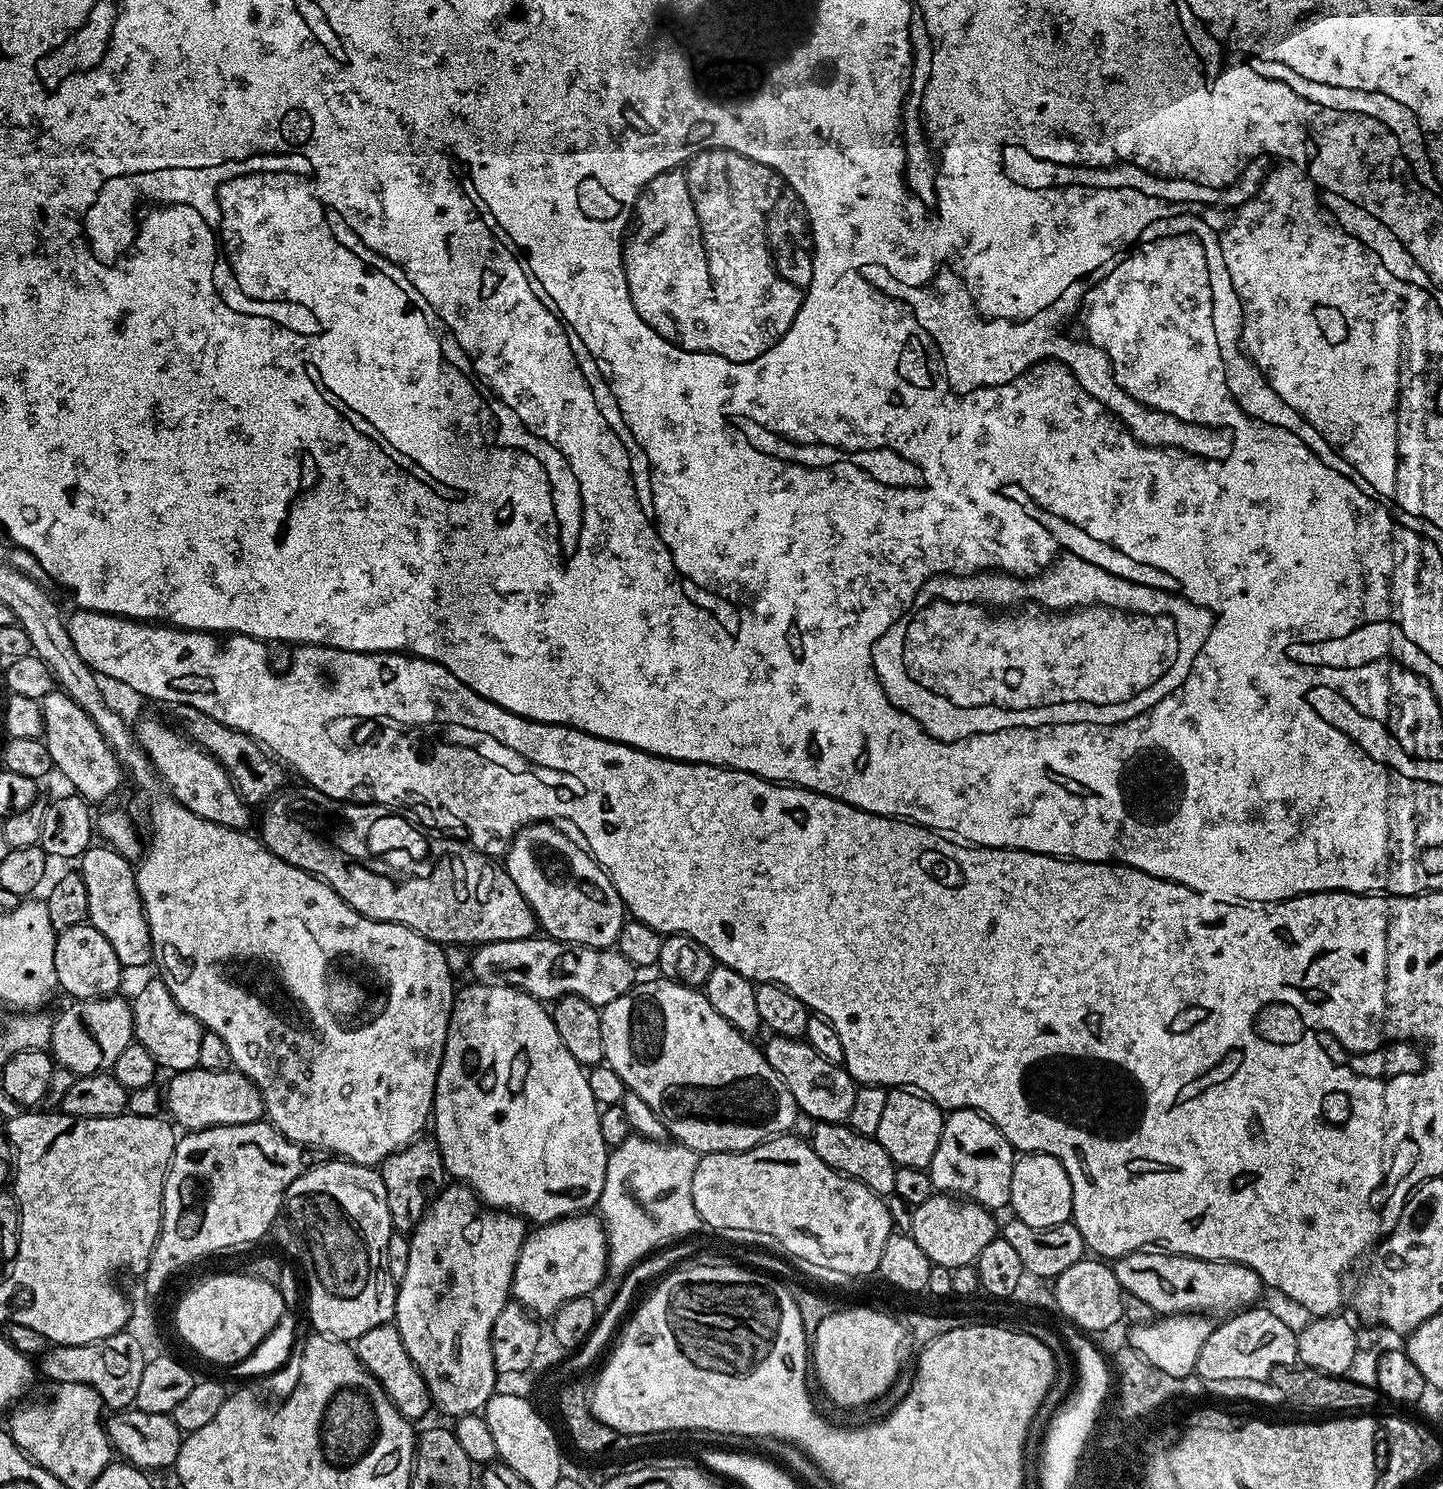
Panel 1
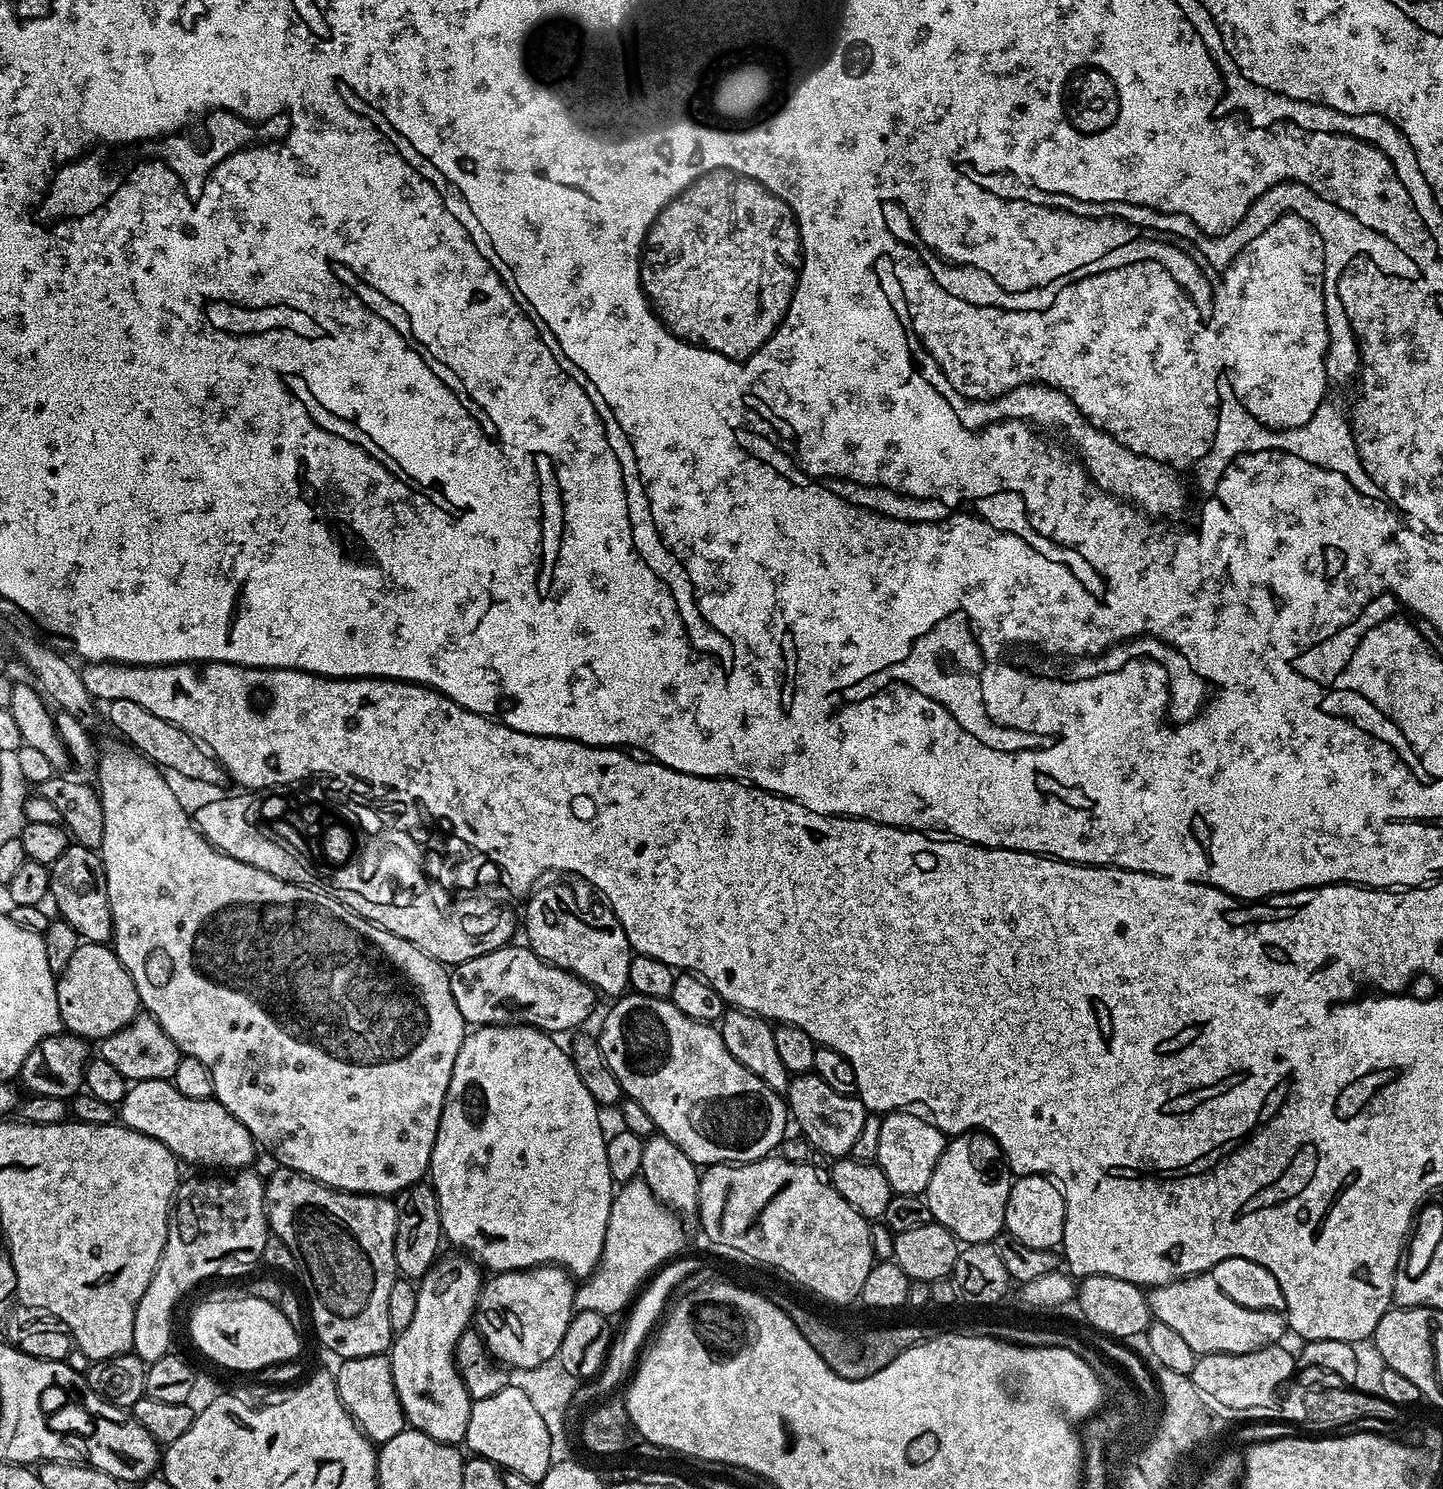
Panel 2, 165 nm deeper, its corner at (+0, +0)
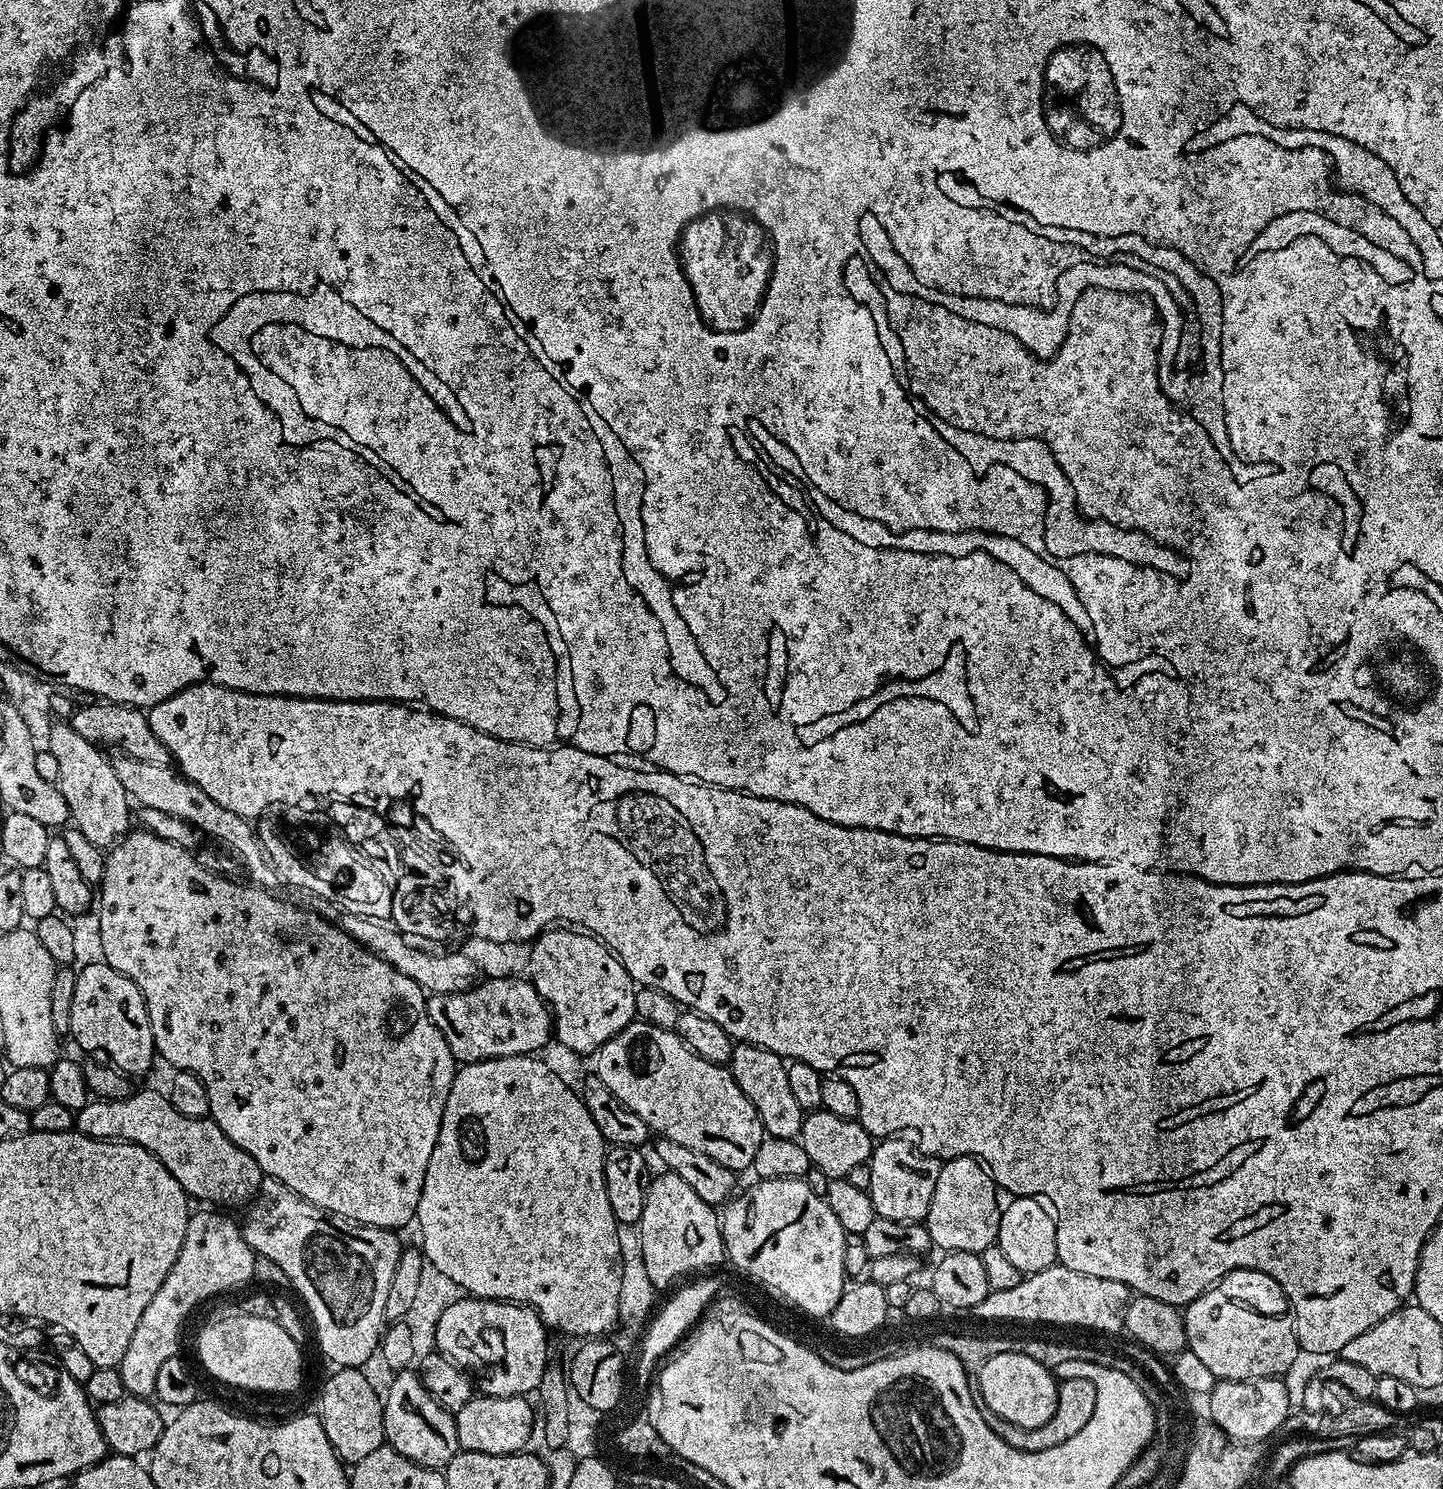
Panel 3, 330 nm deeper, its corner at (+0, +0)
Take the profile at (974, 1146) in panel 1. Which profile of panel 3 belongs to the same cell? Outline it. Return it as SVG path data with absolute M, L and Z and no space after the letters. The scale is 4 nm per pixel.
M956 1156L943 1161L926 1221L933 1245L944 1252L979 1254L986 1250L986 1246L995 1244L1002 1211L1001 1201L996 1201L996 1195L996 1181L975 1156Z

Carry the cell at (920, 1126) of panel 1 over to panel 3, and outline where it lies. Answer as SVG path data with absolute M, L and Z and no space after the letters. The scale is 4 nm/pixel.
M884 1138L872 1149L870 1186L868 1193L874 1202L877 1216L894 1218L894 1222L918 1224L927 1221L930 1198L934 1198L934 1186L938 1182L941 1161L929 1156L923 1148L904 1138Z

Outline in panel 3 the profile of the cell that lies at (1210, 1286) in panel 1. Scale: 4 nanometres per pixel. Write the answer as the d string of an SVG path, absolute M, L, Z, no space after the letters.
M1220 1287L1209 1288L1183 1309L1184 1329L1188 1339L1186 1348L1195 1354L1217 1380L1257 1380L1263 1376L1283 1377L1290 1369L1295 1355L1301 1350L1296 1337L1296 1325L1291 1315L1263 1316L1244 1304L1222 1294Z

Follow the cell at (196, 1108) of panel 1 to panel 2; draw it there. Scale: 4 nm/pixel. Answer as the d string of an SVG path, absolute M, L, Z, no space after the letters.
M137 1080L128 1089L118 1106L119 1123L138 1130L166 1146L177 1161L197 1164L200 1170L232 1168L244 1170L258 1153L250 1130L226 1110L215 1098L186 1098L178 1094L171 1080Z

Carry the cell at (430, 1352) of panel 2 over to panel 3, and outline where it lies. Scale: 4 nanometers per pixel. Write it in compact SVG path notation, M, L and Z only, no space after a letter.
M397 1371L392 1378L388 1396L386 1392L383 1397L384 1439L387 1447L424 1468L447 1469L449 1462L461 1451L455 1415L427 1392L415 1371Z

